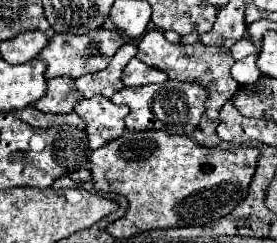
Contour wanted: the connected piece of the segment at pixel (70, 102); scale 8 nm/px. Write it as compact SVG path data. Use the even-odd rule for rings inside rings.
M51 78L47 82L47 94L35 102L35 106L43 112L51 114L65 114L71 112L75 102L79 102L83 96L75 88L73 78Z

